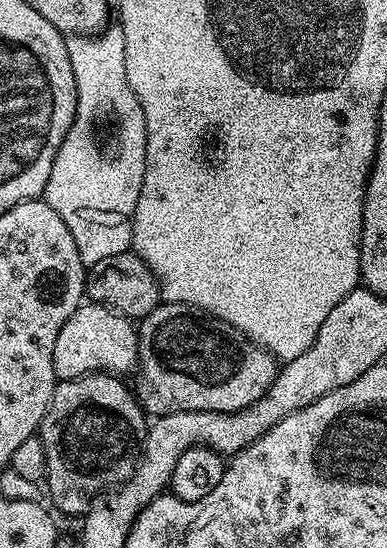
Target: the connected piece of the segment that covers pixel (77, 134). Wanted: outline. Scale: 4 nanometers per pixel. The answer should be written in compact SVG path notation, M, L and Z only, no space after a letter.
M110 25L96 35L67 38L66 48L72 61L72 73L76 77L76 113L56 153L56 161L52 161L44 201L60 213L60 221L68 225L72 241L76 241L76 249L80 249L80 261L89 265L104 261L104 257L116 257L116 253L131 250L132 220L136 201L140 197L140 185L144 185L146 126L144 109L136 93L132 93L132 85L128 85L121 26Z

